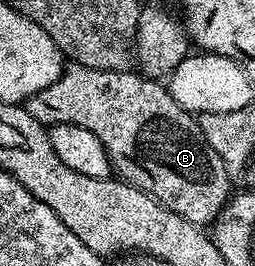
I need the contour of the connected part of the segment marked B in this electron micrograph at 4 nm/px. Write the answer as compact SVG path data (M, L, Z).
M71 63L63 67L62 76L56 78L56 82L40 90L40 94L31 96L24 106L28 114L32 114L32 118L36 118L36 122L43 126L75 124L84 126L84 130L92 130L92 134L100 138L110 159L113 175L117 179L144 190L144 194L156 198L158 204L180 214L180 218L188 222L199 226L213 225L218 212L232 196L230 171L224 166L220 154L216 154L216 150L212 150L212 146L204 138L197 119L191 113L185 112L180 102L176 102L176 98L172 98L169 87L157 79L130 71L109 72Z

